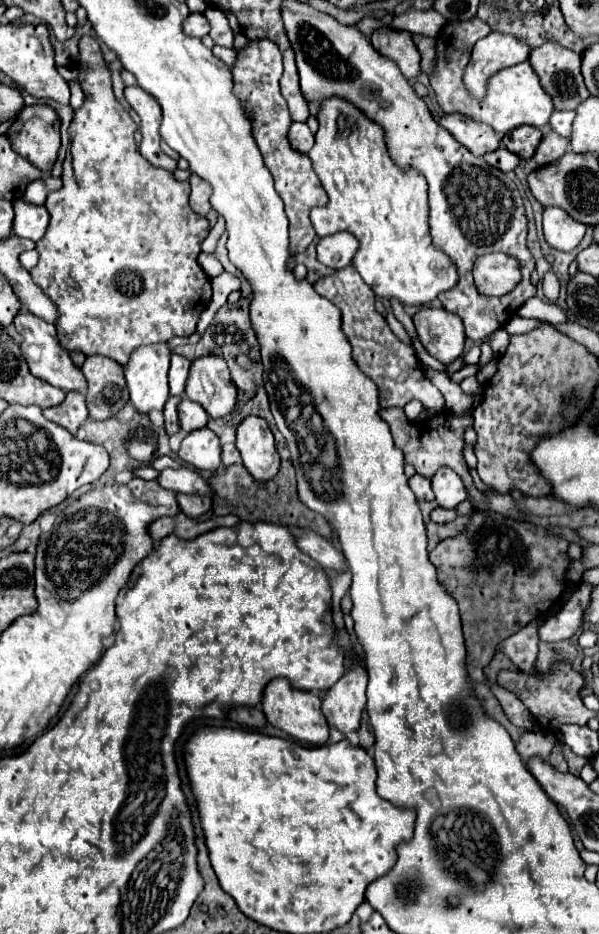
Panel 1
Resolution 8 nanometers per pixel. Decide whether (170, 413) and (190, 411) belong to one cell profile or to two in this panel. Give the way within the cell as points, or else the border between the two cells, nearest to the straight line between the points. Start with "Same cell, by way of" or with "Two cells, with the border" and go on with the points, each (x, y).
Two cells, with the border (181, 429), (177, 407), (180, 403), (180, 400), (183, 400), (184, 396)

